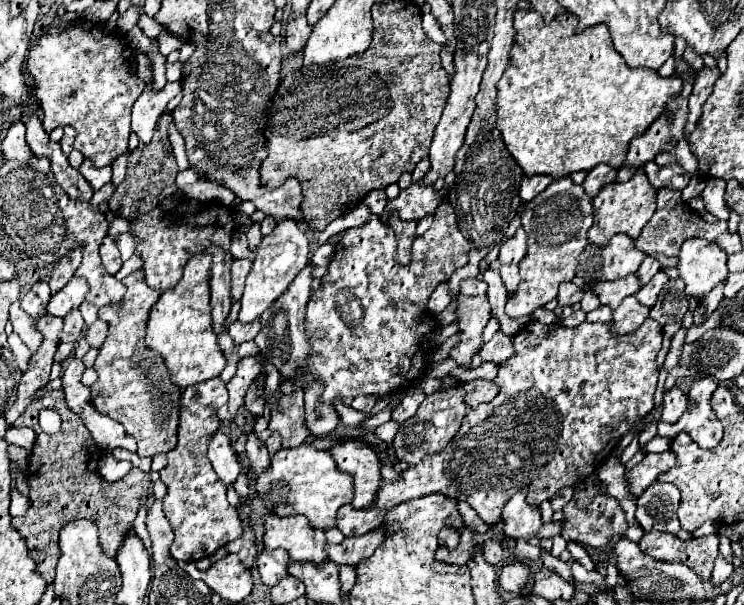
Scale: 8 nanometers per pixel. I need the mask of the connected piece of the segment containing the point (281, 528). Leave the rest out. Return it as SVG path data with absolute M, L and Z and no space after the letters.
M278 514L264 516L264 548L284 548L290 556L290 560L298 562L314 562L322 566L322 562L328 558L324 544L324 532L310 528L308 520L304 516L288 516L282 518Z

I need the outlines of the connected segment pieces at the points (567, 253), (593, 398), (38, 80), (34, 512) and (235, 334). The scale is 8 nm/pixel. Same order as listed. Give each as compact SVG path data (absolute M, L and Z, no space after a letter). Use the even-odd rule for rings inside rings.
M570 176L556 178L544 192L526 204L522 226L528 234L528 252L518 264L522 276L518 290L506 304L506 314L510 318L530 316L536 308L556 298L560 282L570 282L574 278L578 256L588 244L586 232L594 224L592 212L592 198L586 196L584 188L574 184Z
M646 318L636 332L620 338L614 338L608 324L600 322L582 322L578 328L564 328L562 324L542 324L534 320L516 334L514 356L500 364L494 380L500 386L498 396L488 404L470 408L454 440L450 440L442 452L408 466L396 480L382 480L372 508L356 510L350 504L342 506L336 514L336 528L344 536L368 534L390 508L436 492L468 502L484 522L494 526L502 520L502 506L518 490L528 490L528 502L538 506L558 494L560 488L584 482L610 456L622 436L654 408L658 382L656 356L660 348L662 326L652 318Z
M76 20L68 28L66 36L60 34L46 34L42 36L36 46L30 48L26 70L34 80L34 94L40 102L44 114L44 130L50 134L54 128L72 126L76 134L74 148L80 150L96 168L110 166L118 156L122 156L128 148L130 136L130 110L134 100L142 94L144 80L130 72L132 62L132 48L128 42L118 40L114 34L104 32L104 22L88 22Z
M62 390L48 392L42 400L34 400L22 416L16 420L18 426L28 426L36 432L36 444L28 464L30 484L30 510L24 518L12 518L12 526L24 536L28 554L36 562L38 574L50 584L56 576L56 564L60 557L60 528L74 518L90 518L96 526L100 520L114 520L122 512L130 512L136 518L140 500L146 496L134 496L134 486L126 484L126 476L118 482L104 482L98 476L98 446L90 432L80 424L80 416L64 406ZM50 408L62 416L62 428L56 434L44 434L38 426L38 412Z
M260 318L254 320L254 322L250 322L250 324L242 324L242 322L236 320L236 322L230 324L230 328L228 328L228 334L232 336L234 344L242 344L242 342L254 340L258 332L260 332Z

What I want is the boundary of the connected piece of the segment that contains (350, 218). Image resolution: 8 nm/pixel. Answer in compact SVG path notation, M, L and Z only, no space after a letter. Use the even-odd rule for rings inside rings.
M358 204L354 210L342 214L342 216L340 216L338 220L334 220L334 222L330 222L330 224L326 226L326 230L318 234L318 246L326 244L326 242L330 240L330 236L334 236L334 234L338 234L338 232L342 232L342 230L362 226L362 224L370 218L370 214L372 214L372 212L370 212L364 204Z

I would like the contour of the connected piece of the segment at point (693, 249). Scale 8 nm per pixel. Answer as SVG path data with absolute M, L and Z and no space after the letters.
M702 238L684 240L678 254L678 274L686 282L686 294L704 298L718 282L726 280L726 252Z

